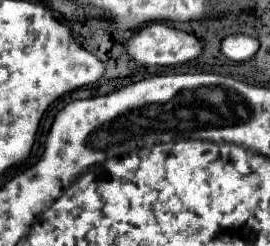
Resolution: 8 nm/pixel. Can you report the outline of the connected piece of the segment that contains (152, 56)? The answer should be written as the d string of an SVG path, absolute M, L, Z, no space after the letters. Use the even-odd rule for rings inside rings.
M150 24L128 40L128 54L142 66L174 66L198 58L202 44L188 32Z

